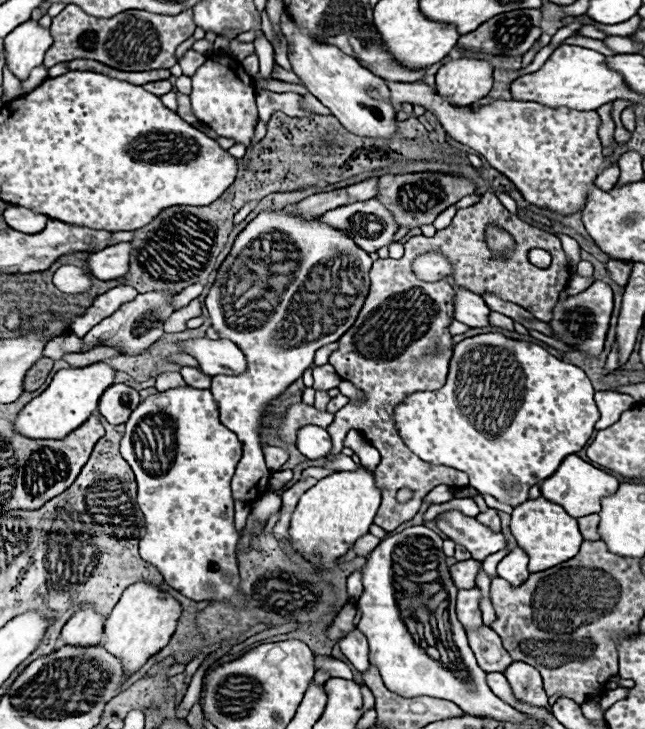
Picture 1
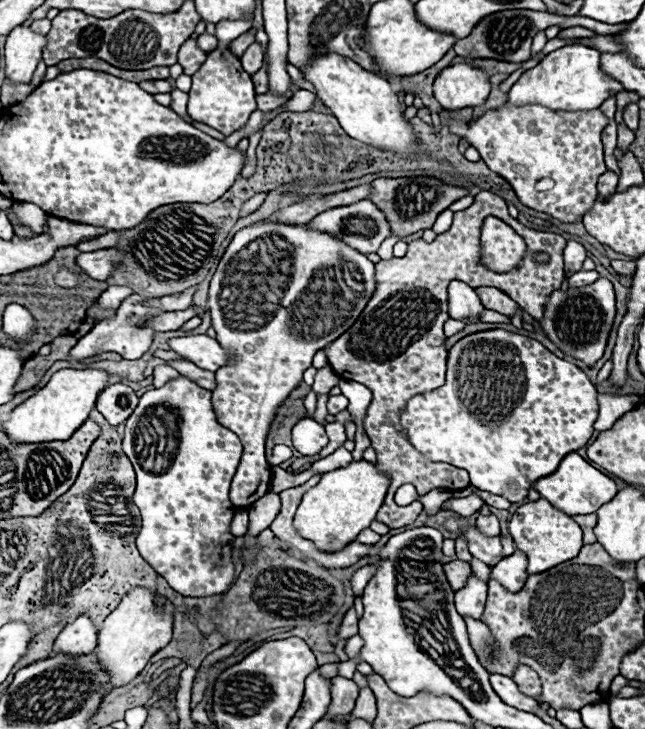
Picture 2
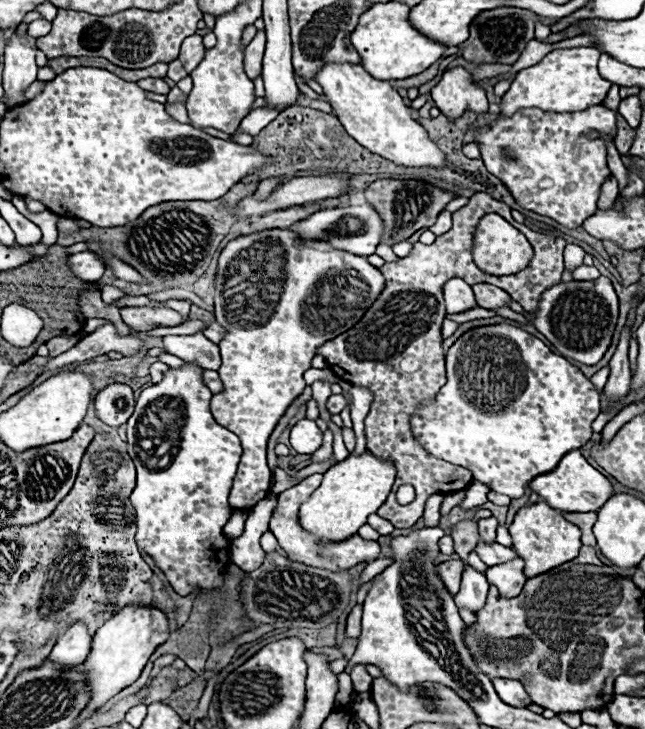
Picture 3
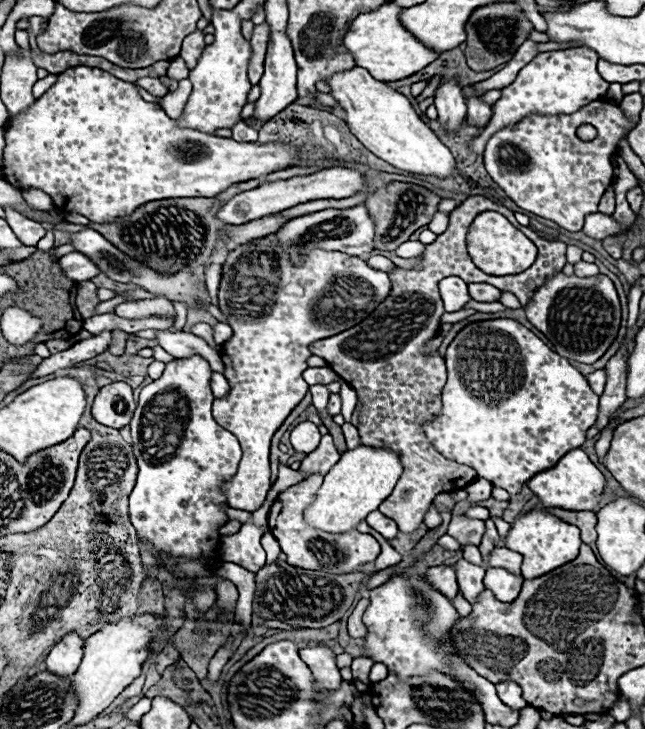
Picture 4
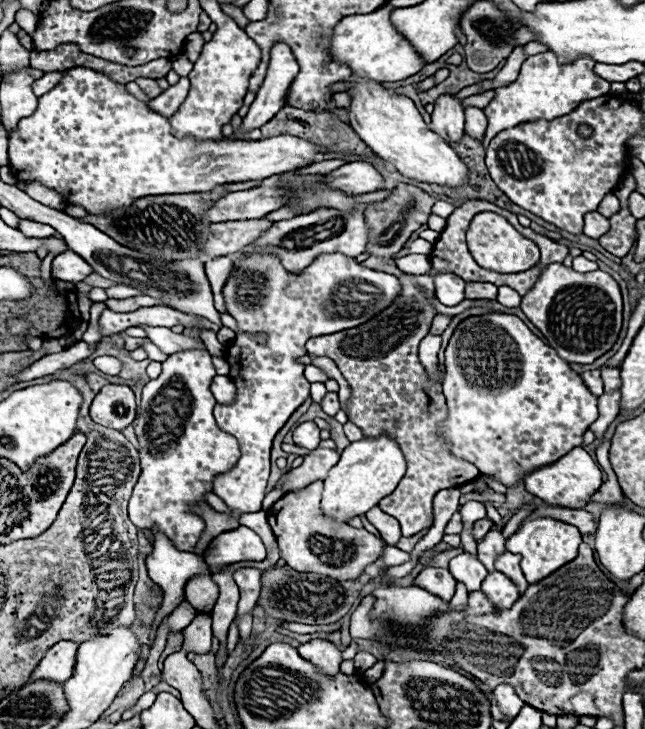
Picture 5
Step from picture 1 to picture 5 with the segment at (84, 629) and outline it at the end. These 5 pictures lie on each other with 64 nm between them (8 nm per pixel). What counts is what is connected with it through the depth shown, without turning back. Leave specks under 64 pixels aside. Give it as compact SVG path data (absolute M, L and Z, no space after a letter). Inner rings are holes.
M62 640L54 644L44 654L38 668L32 672L30 680L50 678L54 682L66 682L72 676L72 670L76 666L76 652L78 652L78 644L72 640Z

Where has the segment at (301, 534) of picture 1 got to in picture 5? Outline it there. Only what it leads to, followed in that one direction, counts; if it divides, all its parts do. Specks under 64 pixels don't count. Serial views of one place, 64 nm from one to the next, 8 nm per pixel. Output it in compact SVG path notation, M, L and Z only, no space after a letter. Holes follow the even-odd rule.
M378 436L378 438L362 438L358 442L352 442L342 452L340 462L324 478L324 490L320 502L322 514L342 524L354 516L364 516L368 510L378 506L382 498L394 492L404 472L406 472L404 454L392 438Z

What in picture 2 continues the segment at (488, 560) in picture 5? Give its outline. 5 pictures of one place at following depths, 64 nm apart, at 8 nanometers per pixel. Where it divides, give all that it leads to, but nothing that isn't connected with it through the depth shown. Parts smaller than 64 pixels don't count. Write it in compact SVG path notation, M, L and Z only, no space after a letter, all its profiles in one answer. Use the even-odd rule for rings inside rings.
M490 514L490 516L478 516L476 518L476 524L478 524L478 528L484 532L484 534L494 534L494 536L498 536L500 534L500 526L498 526L498 518L494 516L494 514Z

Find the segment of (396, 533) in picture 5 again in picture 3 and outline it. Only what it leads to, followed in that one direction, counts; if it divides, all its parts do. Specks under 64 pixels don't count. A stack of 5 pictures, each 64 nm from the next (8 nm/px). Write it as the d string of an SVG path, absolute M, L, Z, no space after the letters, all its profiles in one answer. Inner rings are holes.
M374 514L374 516L370 516L368 518L368 524L376 530L376 532L380 532L382 536L386 536L386 534L390 534L392 530L394 530L394 526L388 522L388 520L384 520L384 518L380 518L378 514Z

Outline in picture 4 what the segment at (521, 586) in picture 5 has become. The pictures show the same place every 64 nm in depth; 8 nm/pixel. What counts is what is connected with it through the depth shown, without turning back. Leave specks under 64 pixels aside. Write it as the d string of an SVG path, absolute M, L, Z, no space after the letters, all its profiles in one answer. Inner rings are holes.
M496 546L488 556L486 556L488 566L502 566L506 570L510 570L512 574L520 574L520 562L522 556L514 554L512 550L508 550L506 546Z

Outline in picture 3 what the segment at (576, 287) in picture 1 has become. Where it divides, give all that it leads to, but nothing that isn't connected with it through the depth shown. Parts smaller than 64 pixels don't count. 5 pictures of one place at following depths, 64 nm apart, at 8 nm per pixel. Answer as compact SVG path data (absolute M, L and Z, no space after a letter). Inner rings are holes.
M582 264L572 272L573 280L578 280L578 282L588 282L588 280L596 280L598 276L600 276L600 272L598 272L598 270L594 268L594 265L587 266L585 264Z

